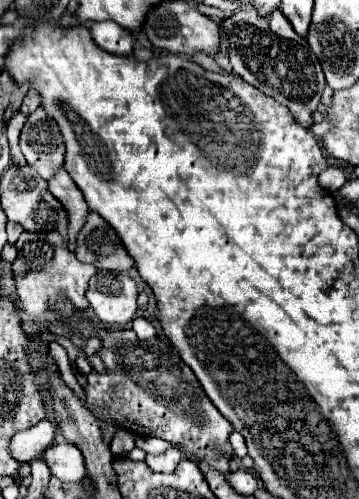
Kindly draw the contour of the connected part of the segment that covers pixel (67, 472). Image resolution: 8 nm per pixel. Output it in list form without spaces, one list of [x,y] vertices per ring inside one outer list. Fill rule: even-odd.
[[[56,442],[46,448],[42,460],[48,464],[50,472],[62,482],[82,482],[86,478],[82,452],[74,444]]]

